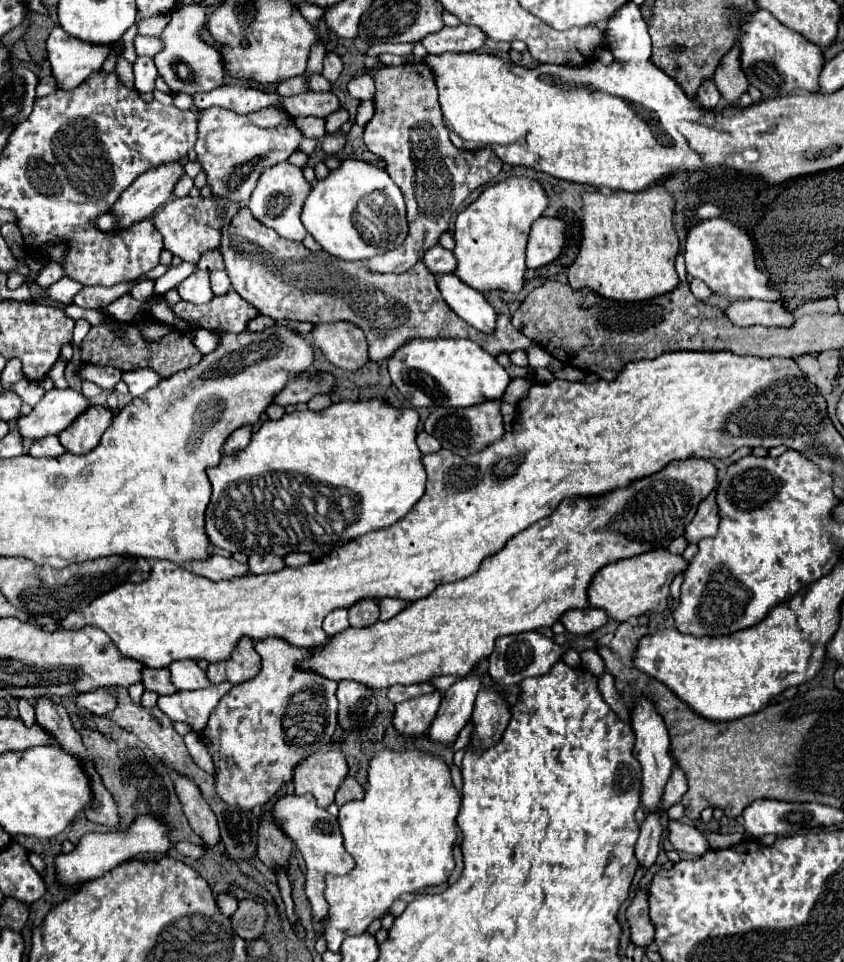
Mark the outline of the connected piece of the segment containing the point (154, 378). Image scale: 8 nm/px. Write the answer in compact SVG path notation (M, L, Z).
M145 368L145 370L125 372L121 380L127 384L131 396L141 396L141 394L145 394L149 388L153 388L161 378L159 378L153 370L147 370L147 368Z

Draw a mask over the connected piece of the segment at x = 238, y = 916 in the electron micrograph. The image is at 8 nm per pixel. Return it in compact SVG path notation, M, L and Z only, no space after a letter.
M239 900L239 908L233 914L233 930L245 940L257 940L267 924L265 906L255 900Z

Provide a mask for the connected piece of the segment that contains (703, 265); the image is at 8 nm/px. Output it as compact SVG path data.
M709 218L695 224L685 242L687 274L703 280L715 294L723 294L729 300L767 300L785 302L781 292L771 284L769 276L757 270L755 248L751 238L735 224L723 218Z

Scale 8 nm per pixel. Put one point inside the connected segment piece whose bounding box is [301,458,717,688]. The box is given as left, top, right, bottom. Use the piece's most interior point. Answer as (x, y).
(546, 570)

